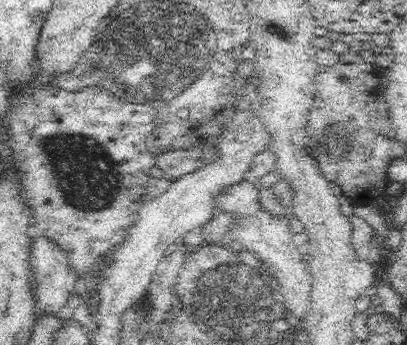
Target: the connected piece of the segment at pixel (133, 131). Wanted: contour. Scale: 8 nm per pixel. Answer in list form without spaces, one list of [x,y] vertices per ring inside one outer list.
[[[42,82],[37,88],[37,93],[33,97],[26,97],[25,104],[20,102],[20,106],[16,108],[16,113],[12,116],[12,121],[9,122],[9,134],[11,144],[11,152],[13,153],[14,166],[14,183],[16,190],[23,199],[23,204],[28,215],[30,215],[30,228],[33,235],[40,236],[50,244],[58,246],[66,255],[66,262],[70,265],[70,272],[74,273],[74,277],[88,274],[92,272],[92,266],[105,253],[111,253],[118,244],[120,244],[126,236],[127,230],[136,220],[138,211],[148,203],[146,196],[146,178],[150,175],[150,168],[154,166],[155,155],[150,152],[144,144],[144,138],[152,132],[156,125],[154,124],[155,116],[158,110],[152,105],[126,102],[118,97],[115,97],[112,92],[100,86],[84,87],[76,92],[69,92],[64,89]]]

